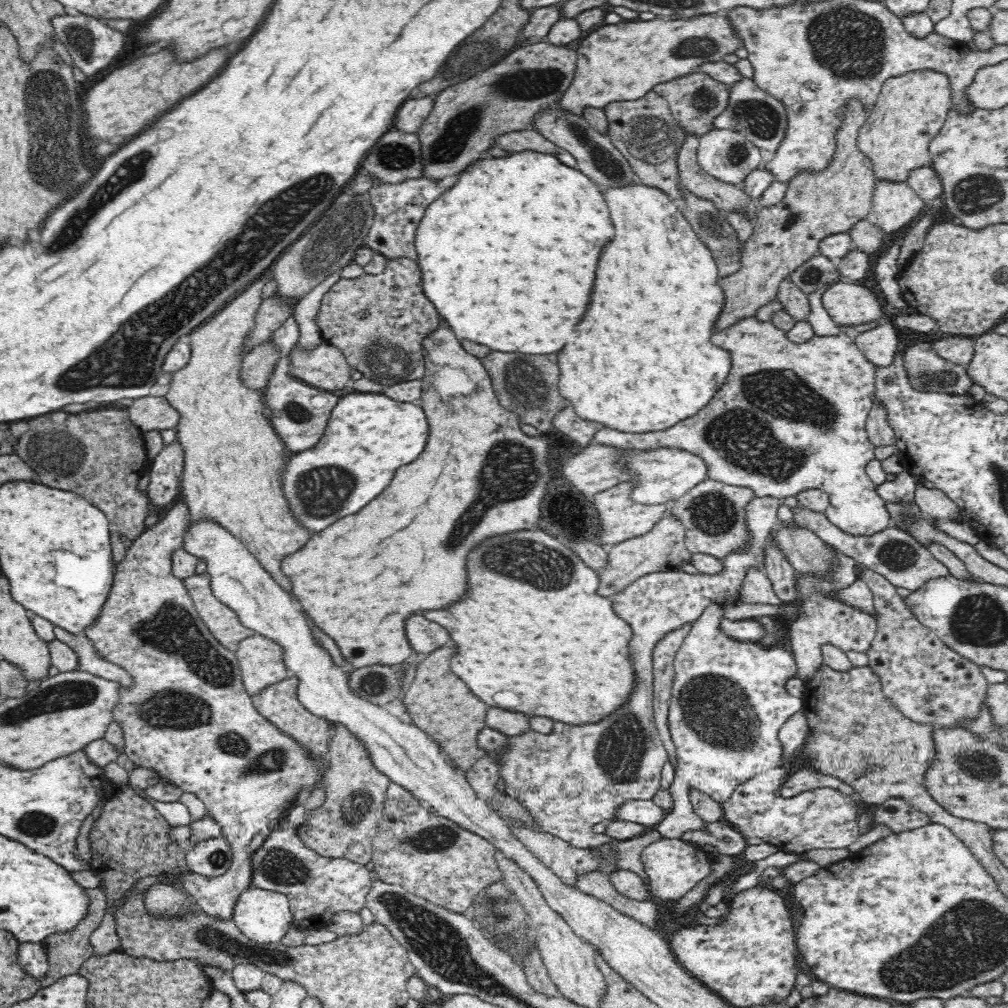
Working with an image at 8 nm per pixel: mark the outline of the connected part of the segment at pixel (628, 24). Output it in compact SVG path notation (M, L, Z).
M700 14L688 20L650 20L650 22L620 21L605 25L586 36L577 48L575 73L570 86L564 91L560 107L582 114L584 106L602 109L609 102L642 98L656 85L694 73L704 64L721 62L724 56L744 48L733 21L724 14Z

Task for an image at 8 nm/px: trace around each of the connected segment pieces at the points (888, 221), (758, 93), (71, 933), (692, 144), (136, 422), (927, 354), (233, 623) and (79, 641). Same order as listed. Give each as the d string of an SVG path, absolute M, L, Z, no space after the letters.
M878 179L873 192L867 219L885 232L898 232L908 226L926 204L908 185L907 181Z
M744 78L736 82L734 86L729 86L729 93L728 106L711 120L713 128L734 130L759 149L775 153L780 144L783 144L784 138L787 138L788 113L784 104L762 90L754 79Z
M98 887L86 888L84 894L88 899L88 908L87 913L78 921L78 924L68 931L56 931L50 936L44 937L40 942L48 958L48 972L44 974L44 978L40 978L38 981L41 987L50 986L50 984L58 982L60 978L78 974L80 966L94 955L94 945L90 941L90 936L97 929L106 912L106 896Z
M689 134L685 137L685 142L682 144L678 152L678 169L680 169L680 182L689 192L691 192L696 198L702 200L709 200L714 208L724 212L737 212L746 217L746 220L754 223L758 218L758 210L760 205L752 198L742 185L726 183L718 178L714 178L712 175L705 172L702 165L698 162L697 152L700 145L700 137L694 134Z
M146 396L138 398L130 406L127 406L126 411L129 414L131 424L143 434L174 429L180 418L179 412L168 404L165 397Z
M918 343L903 352L910 381L918 390L966 395L974 386L967 367L942 358L932 343Z
M205 572L182 581L203 624L224 648L234 653L241 640L255 635L253 630L242 626L238 616L228 606L216 600Z
M54 625L53 633L55 639L67 644L77 654L76 671L87 672L126 687L131 684L131 676L122 667L101 657L84 632L72 634Z

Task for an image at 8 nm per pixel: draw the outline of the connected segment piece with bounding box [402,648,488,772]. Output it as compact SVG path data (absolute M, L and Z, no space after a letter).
M439 648L417 664L413 682L402 696L410 720L438 743L440 751L462 772L474 766L481 753L477 734L486 725L487 704L480 702L450 670L452 648Z

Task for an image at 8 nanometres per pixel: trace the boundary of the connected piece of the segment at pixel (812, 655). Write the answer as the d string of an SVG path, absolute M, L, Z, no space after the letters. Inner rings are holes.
M771 536L764 561L764 573L771 582L772 590L780 599L781 604L792 604L797 601L799 603L798 618L787 623L789 628L787 643L790 644L796 665L798 665L798 677L803 681L808 680L814 674L816 667L823 662L821 647L824 644L833 645L843 651L865 652L874 640L877 631L874 615L868 614L856 606L848 605L836 597L838 592L850 588L856 582L855 566L857 562L832 546L830 549L834 553L834 562L823 575L796 572L784 555L774 547Z

